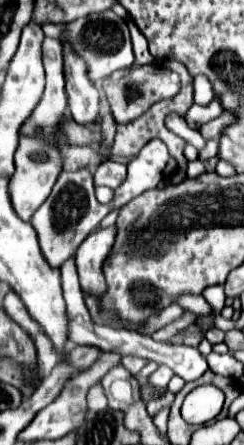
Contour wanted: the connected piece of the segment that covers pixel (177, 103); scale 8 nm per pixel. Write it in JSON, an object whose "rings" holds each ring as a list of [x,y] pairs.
{"rings":[[[179,92],[175,98],[155,103],[151,106],[151,110],[147,110],[143,116],[135,118],[135,120],[131,120],[131,122],[127,122],[127,124],[119,124],[119,126],[117,126],[117,136],[115,136],[115,144],[113,144],[113,152],[111,152],[111,154],[113,154],[113,156],[135,156],[151,138],[159,138],[159,140],[163,140],[163,142],[167,144],[167,148],[169,148],[171,156],[177,160],[179,168],[185,170],[185,168],[187,168],[187,158],[185,158],[185,154],[183,154],[185,140],[179,138],[175,132],[171,132],[171,130],[165,126],[165,116],[169,116],[171,112],[175,112],[175,114],[179,114],[179,116],[185,116],[187,110],[191,108],[191,104],[193,104],[193,92]]]}

